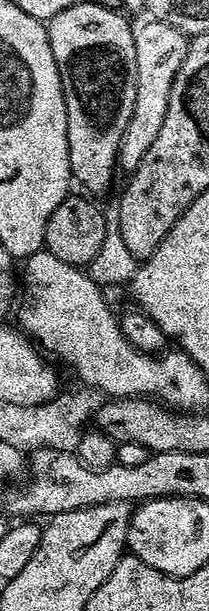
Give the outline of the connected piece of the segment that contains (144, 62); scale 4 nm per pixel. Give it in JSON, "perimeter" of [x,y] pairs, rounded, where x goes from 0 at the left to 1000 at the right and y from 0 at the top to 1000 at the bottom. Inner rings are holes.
{"perimeter":[[[694,31],[694,39],[646,47],[641,108],[651,110],[651,159],[641,160],[641,187],[603,206],[603,219],[574,234],[565,264],[598,283],[636,278],[699,259],[699,245],[756,226],[756,213],[775,213],[775,200],[794,195],[813,173],[813,147],[833,141],[842,116],[871,108],[871,95],[900,87],[904,61],[871,49],[766,33]]]}

